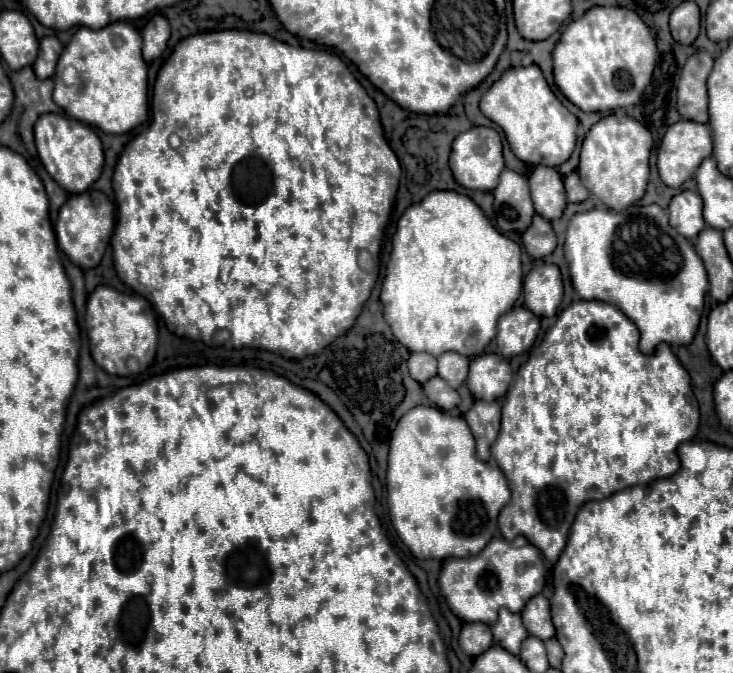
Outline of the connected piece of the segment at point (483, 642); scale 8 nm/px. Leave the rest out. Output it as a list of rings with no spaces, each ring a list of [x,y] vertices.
[[[465,624],[459,634],[459,646],[467,656],[479,656],[491,644],[493,644],[493,636],[487,624]]]

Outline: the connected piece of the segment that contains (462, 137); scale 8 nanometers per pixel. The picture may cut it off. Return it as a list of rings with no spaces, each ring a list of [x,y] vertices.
[[[473,126],[471,130],[459,134],[451,146],[449,168],[453,170],[453,176],[461,186],[475,190],[493,190],[495,184],[499,182],[501,170],[505,168],[499,134],[493,128],[485,128],[485,126]]]

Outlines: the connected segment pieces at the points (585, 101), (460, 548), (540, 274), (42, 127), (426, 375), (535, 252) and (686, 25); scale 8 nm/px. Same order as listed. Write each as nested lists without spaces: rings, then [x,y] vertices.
[[[593,6],[581,18],[567,24],[555,44],[555,84],[583,112],[629,108],[651,82],[655,56],[655,38],[633,10],[623,6]]]
[[[415,406],[391,434],[387,502],[391,524],[419,560],[475,556],[497,528],[497,514],[511,500],[509,484],[495,462],[477,458],[475,440],[461,416]]]
[[[537,264],[523,280],[525,306],[537,316],[553,316],[563,298],[561,274],[555,264]]]
[[[43,114],[39,116],[39,120],[35,122],[35,146],[39,152],[39,158],[45,166],[45,170],[49,172],[49,176],[61,186],[65,188],[69,194],[79,194],[89,190],[89,186],[99,178],[101,168],[103,168],[103,146],[99,136],[93,132],[91,126],[79,122],[79,120],[71,120],[65,114]]]
[[[413,352],[409,356],[409,372],[411,376],[423,384],[427,382],[429,378],[433,378],[437,374],[437,358],[431,356],[431,354],[425,354],[425,352]]]
[[[539,214],[533,216],[531,228],[527,228],[527,232],[523,232],[521,238],[523,238],[527,252],[535,260],[543,258],[545,254],[551,254],[553,248],[557,246],[557,238],[555,238],[555,232],[551,228],[551,222]]]
[[[695,2],[679,4],[669,18],[671,36],[679,44],[693,44],[699,34],[699,8]]]

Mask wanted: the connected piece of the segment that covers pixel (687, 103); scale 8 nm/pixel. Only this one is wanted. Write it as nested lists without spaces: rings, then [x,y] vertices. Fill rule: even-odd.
[[[699,50],[687,58],[677,88],[677,110],[681,118],[695,122],[707,122],[707,76],[713,68],[709,52]]]

